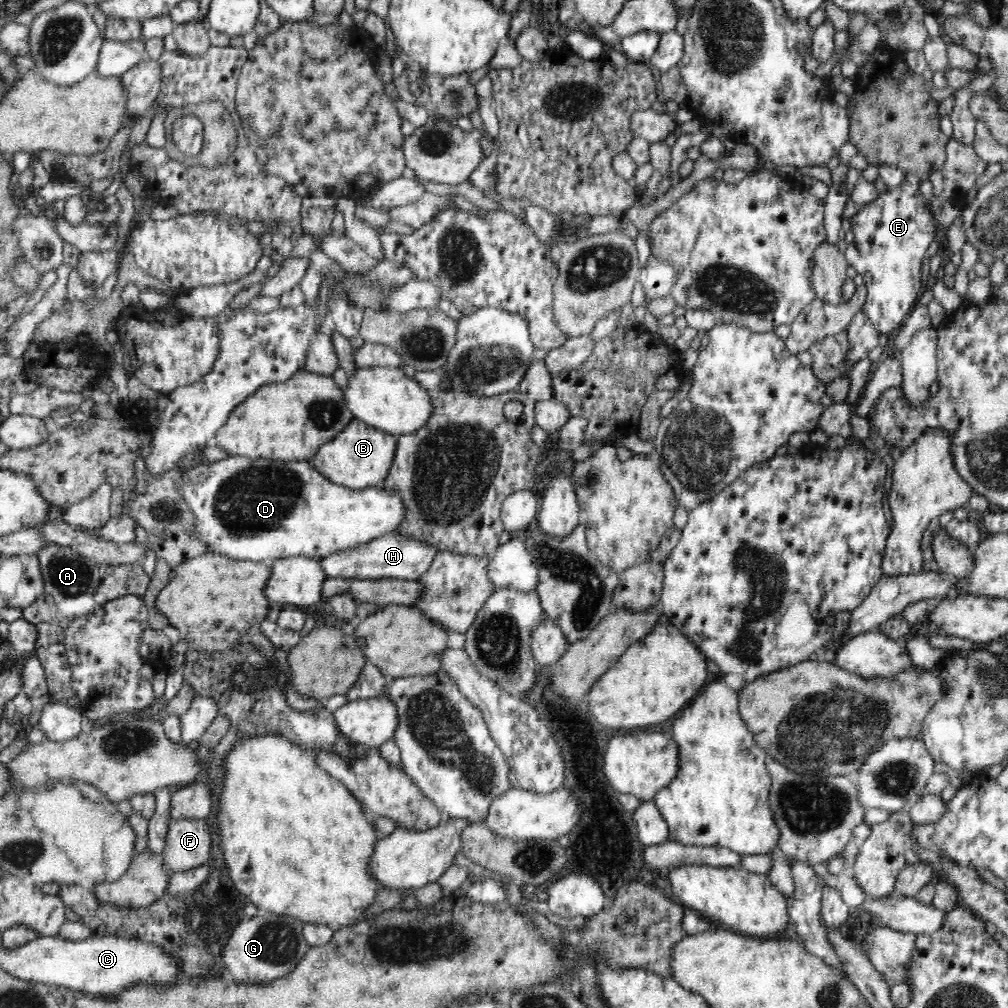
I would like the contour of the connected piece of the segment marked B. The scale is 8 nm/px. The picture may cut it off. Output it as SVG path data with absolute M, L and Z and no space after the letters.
M354 419L331 441L320 445L311 463L318 473L334 484L362 490L384 482L394 460L396 443L397 439L392 434L380 431L360 419Z

